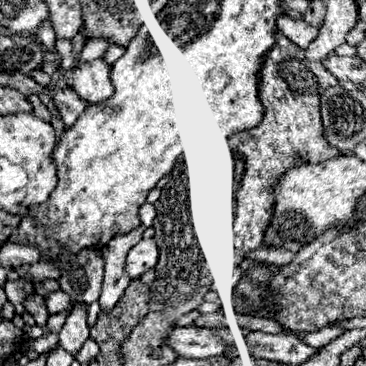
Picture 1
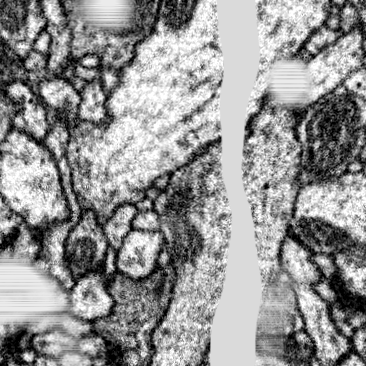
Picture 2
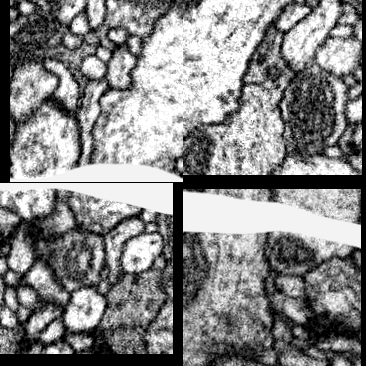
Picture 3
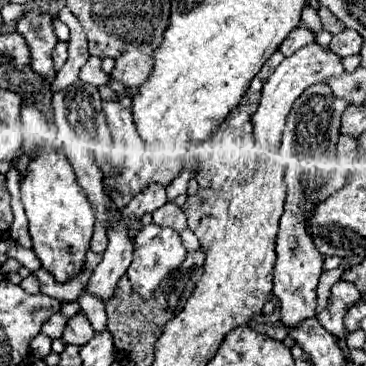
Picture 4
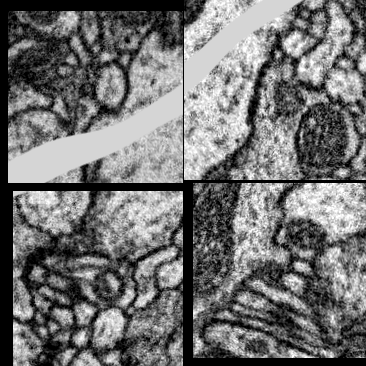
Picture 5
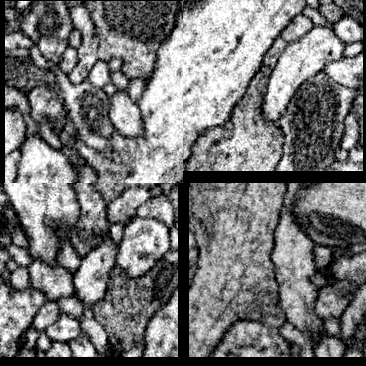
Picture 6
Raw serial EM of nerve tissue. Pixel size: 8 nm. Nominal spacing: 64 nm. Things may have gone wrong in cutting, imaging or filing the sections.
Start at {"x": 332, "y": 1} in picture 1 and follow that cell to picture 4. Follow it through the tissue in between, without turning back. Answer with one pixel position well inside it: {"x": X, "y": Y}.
{"x": 314, "y": 65}

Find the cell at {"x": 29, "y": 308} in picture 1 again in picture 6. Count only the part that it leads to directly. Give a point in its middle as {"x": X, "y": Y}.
{"x": 21, "y": 256}

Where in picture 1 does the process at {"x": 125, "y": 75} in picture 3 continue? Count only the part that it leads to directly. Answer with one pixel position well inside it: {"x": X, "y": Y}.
{"x": 91, "y": 82}

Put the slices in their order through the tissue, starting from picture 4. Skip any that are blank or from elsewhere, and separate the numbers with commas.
4, 6, 2, 3, 5, 1

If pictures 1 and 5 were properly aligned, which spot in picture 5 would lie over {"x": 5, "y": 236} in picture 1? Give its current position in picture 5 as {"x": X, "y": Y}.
{"x": 42, "y": 250}

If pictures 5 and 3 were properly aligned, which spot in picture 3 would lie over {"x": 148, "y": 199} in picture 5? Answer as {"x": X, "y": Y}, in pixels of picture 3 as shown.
{"x": 138, "y": 142}

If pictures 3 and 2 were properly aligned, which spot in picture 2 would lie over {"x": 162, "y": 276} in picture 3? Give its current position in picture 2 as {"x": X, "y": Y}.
{"x": 164, "y": 276}

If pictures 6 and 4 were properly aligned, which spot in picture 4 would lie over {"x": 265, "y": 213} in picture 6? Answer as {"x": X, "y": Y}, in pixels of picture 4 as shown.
{"x": 266, "y": 222}

